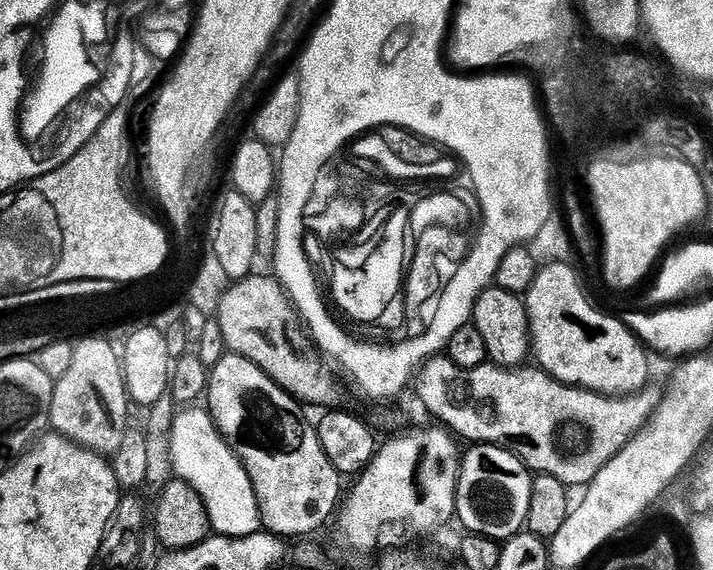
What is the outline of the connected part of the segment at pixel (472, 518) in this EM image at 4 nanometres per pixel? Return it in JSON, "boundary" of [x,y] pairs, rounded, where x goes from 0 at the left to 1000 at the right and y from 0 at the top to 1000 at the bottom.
{"boundary":[[[669,777],[658,793],[649,795],[645,811],[645,837],[640,847],[640,888],[637,905],[656,925],[658,935],[680,940],[697,951],[705,951],[728,940],[736,932],[743,902],[748,830],[739,814],[721,793],[698,779]]]}

